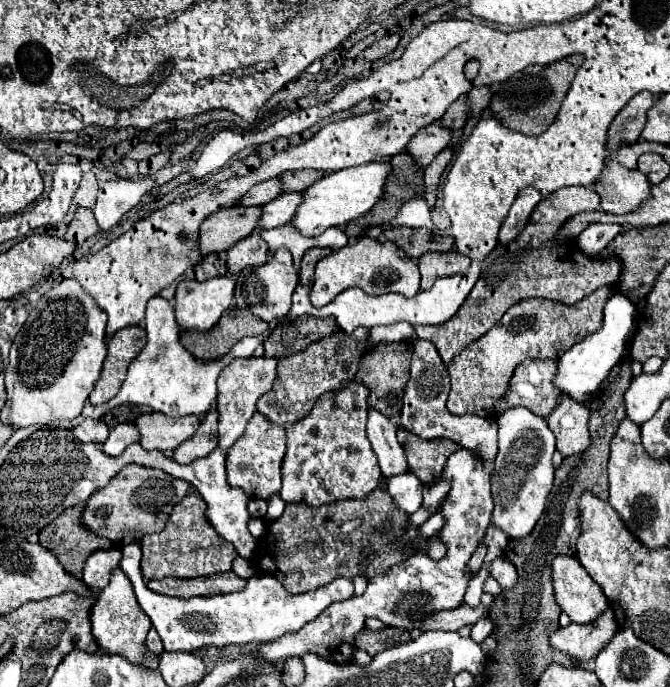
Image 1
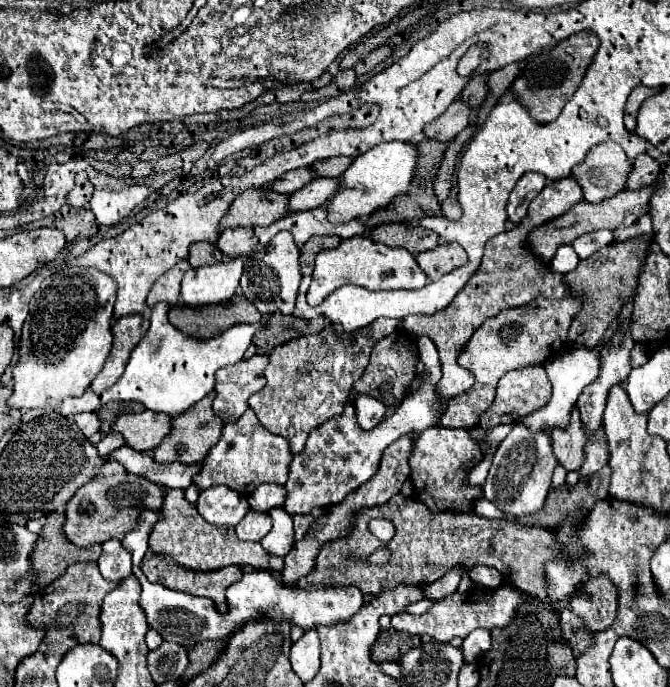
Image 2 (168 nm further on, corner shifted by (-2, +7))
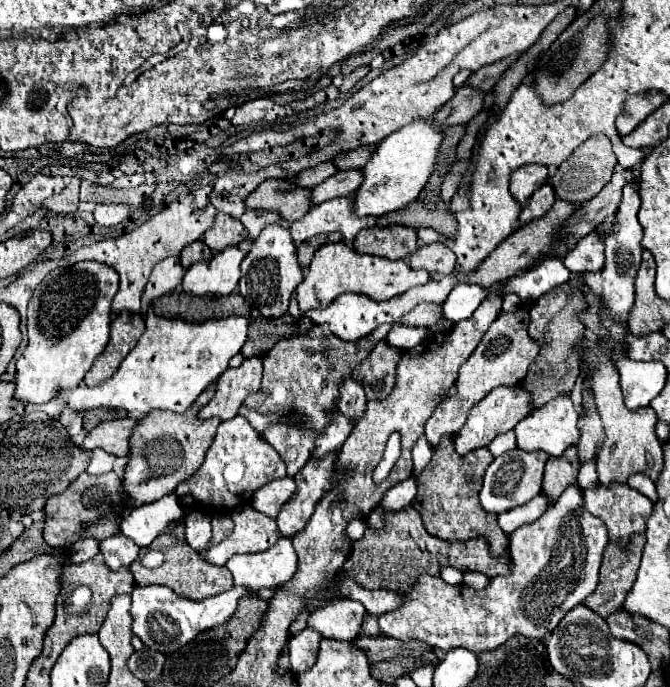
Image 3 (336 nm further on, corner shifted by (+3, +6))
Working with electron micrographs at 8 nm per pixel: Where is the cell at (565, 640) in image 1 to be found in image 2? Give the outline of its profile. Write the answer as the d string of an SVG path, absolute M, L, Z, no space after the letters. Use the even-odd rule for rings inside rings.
M607 575L591 577L583 585L589 597L573 597L571 611L585 619L585 625L593 631L605 631L617 615L617 587Z

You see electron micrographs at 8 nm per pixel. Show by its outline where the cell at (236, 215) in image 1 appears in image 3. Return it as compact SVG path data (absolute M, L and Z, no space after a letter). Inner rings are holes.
M264 180L248 198L248 210L270 210L282 220L300 220L310 210L310 190L294 186L292 180Z

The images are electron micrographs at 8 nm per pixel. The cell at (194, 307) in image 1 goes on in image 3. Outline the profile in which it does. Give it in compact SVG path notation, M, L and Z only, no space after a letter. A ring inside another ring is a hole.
M238 246L218 252L210 262L190 266L182 278L182 290L194 296L226 296L238 286L244 252Z

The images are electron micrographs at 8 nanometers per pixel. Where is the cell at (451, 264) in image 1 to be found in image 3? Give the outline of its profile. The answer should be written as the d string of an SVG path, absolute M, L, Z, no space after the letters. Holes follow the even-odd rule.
M436 242L436 244L428 244L428 246L422 246L420 250L416 250L416 254L412 254L408 258L408 264L412 268L428 270L432 280L442 280L446 274L450 274L454 270L456 256L446 244Z

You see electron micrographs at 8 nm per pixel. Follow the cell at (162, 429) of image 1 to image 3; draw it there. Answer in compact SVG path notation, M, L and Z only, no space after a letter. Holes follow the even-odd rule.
M120 418L98 424L84 440L84 450L104 448L114 456L128 456L130 454L130 436L132 428L136 426L136 418Z

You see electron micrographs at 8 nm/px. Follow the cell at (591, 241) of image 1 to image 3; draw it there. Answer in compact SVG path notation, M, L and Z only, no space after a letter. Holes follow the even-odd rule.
M590 232L582 238L570 254L564 256L564 266L570 272L596 272L604 266L604 242L598 232Z

